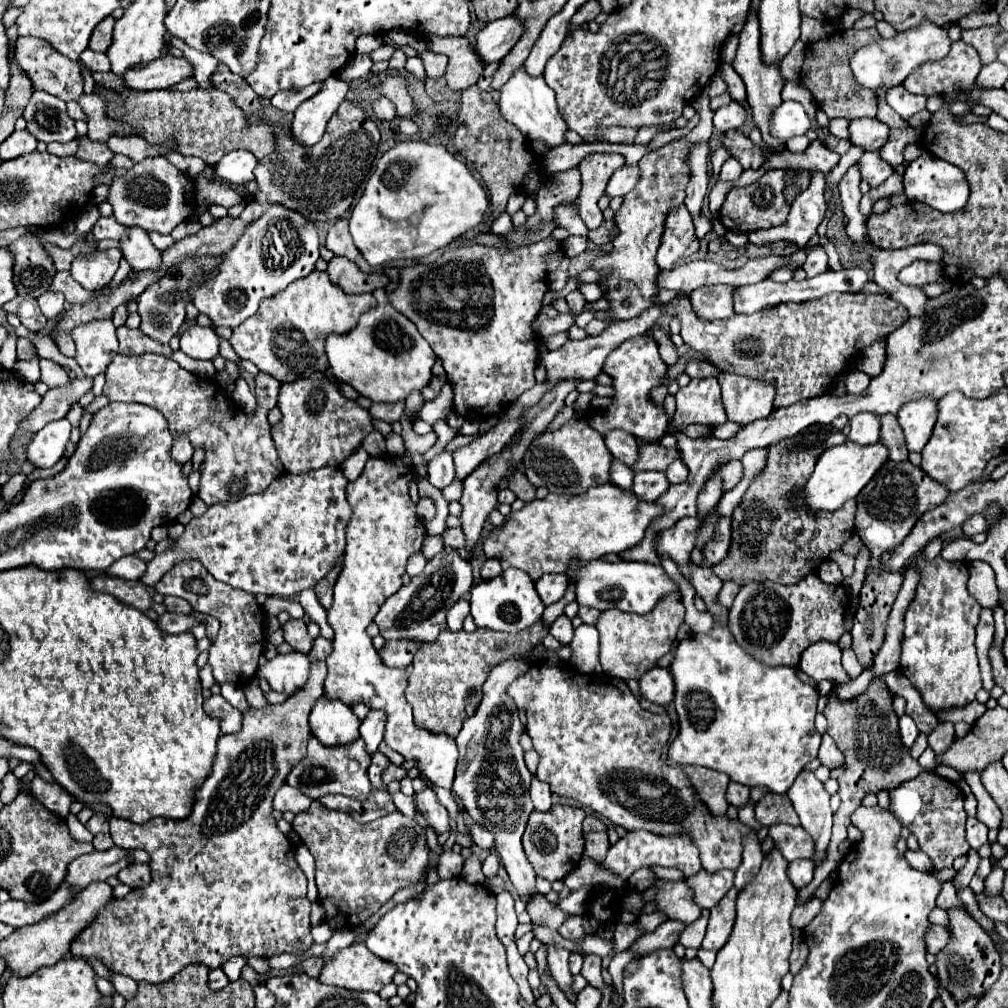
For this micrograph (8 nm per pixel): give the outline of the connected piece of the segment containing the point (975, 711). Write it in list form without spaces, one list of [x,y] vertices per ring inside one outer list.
[[[973,701],[973,703],[969,703],[969,705],[967,705],[967,707],[963,707],[963,709],[951,709],[951,711],[941,713],[939,721],[951,721],[951,723],[965,721],[965,723],[973,725],[973,723],[975,723],[975,721],[977,721],[985,711],[987,711],[987,707],[985,707],[985,705],[981,705],[981,703]]]

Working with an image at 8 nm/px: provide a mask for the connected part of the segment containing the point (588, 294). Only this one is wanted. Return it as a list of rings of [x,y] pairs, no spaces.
[[[584,283],[579,285],[577,289],[588,303],[596,302],[604,295],[603,290],[597,283]]]

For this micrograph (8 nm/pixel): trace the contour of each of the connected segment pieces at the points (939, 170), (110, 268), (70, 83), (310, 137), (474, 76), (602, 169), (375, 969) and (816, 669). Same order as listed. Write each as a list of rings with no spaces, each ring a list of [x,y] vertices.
[[[923,151],[919,159],[909,163],[903,175],[903,185],[905,185],[905,195],[909,201],[923,201],[929,207],[937,211],[945,211],[945,213],[963,209],[969,199],[969,183],[965,181],[965,173],[959,167],[947,161],[941,161],[939,157],[933,157],[933,153],[929,151]]]
[[[105,249],[77,257],[71,265],[71,275],[85,289],[101,289],[113,279],[121,257],[119,249]]]
[[[19,37],[17,47],[15,47],[15,59],[21,65],[21,69],[27,73],[27,77],[31,79],[33,89],[45,91],[63,101],[79,101],[81,99],[83,77],[79,71],[79,63],[65,59],[65,55],[57,53],[47,41],[41,41],[37,37]]]
[[[329,77],[323,81],[321,93],[303,101],[301,107],[295,111],[295,119],[291,125],[291,137],[301,145],[315,145],[327,127],[327,121],[337,111],[341,101],[349,91],[349,83],[341,81],[339,77]]]
[[[427,37],[425,43],[427,49],[449,57],[445,79],[451,89],[463,91],[469,85],[477,83],[485,69],[485,63],[469,45],[467,37]]]
[[[591,153],[581,161],[579,169],[583,189],[579,193],[579,207],[581,207],[579,215],[589,229],[597,229],[603,223],[603,213],[597,207],[597,201],[605,193],[605,187],[615,169],[623,165],[625,157],[619,153]]]
[[[353,943],[341,949],[333,961],[321,969],[319,981],[351,991],[379,993],[381,987],[391,983],[395,973],[397,965],[379,959],[363,943]]]
[[[819,641],[819,643],[809,645],[809,649],[805,649],[805,653],[801,655],[799,669],[805,675],[809,675],[815,683],[823,679],[837,681],[837,683],[851,681],[841,665],[841,649],[837,643]]]

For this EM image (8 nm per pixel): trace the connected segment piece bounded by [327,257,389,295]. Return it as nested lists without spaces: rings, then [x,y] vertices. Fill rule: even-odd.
[[[335,257],[329,261],[327,267],[329,279],[333,285],[341,287],[347,295],[359,295],[359,293],[373,293],[379,287],[387,285],[387,277],[383,273],[361,273],[353,261],[345,257]]]

